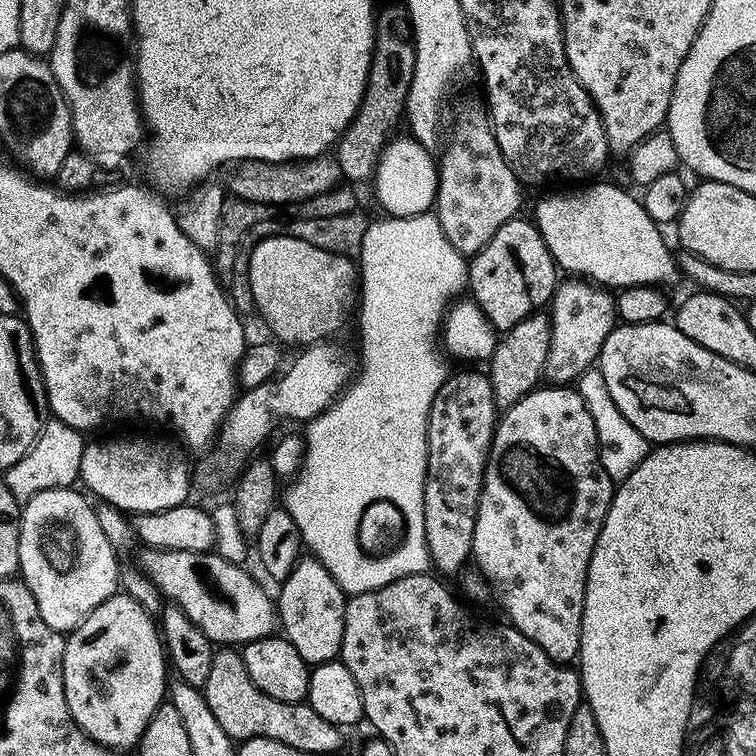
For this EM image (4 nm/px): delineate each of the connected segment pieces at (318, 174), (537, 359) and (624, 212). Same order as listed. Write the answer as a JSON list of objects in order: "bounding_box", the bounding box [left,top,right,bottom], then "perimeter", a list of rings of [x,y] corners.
[{"bounding_box":[230,154,342,206],"perimeter":[[[332,154],[309,156],[307,160],[242,160],[232,170],[230,192],[235,199],[273,206],[298,206],[306,198],[318,198],[342,184],[340,167]]]},{"bounding_box":[486,310,551,410],"perimeter":[[[537,310],[531,316],[522,318],[518,326],[514,326],[497,339],[496,349],[486,361],[486,375],[494,390],[494,402],[497,409],[503,410],[514,406],[514,402],[530,394],[533,388],[541,383],[546,354],[550,350],[551,325],[549,313]]]},{"bounding_box":[534,184,678,290],"perimeter":[[[592,184],[580,186],[577,192],[560,192],[557,196],[544,196],[536,204],[534,223],[542,234],[550,254],[556,260],[557,269],[576,278],[587,278],[597,286],[608,290],[633,288],[643,284],[665,286],[678,276],[677,257],[664,241],[661,225],[646,214],[641,201],[616,184]]]}]

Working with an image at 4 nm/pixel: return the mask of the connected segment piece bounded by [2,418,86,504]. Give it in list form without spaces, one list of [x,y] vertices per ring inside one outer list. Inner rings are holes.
[[[49,419],[45,421],[27,454],[14,467],[5,471],[3,483],[20,504],[28,501],[34,493],[40,493],[44,489],[73,487],[79,479],[85,445],[83,433],[76,428],[66,426],[58,419]]]

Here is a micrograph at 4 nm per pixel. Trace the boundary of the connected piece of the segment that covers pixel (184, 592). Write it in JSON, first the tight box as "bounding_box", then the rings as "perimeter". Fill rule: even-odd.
{"bounding_box":[139,548,278,646],"perimeter":[[[144,548],[139,571],[165,601],[180,608],[216,646],[243,646],[273,635],[278,628],[278,604],[237,561],[211,552]]]}

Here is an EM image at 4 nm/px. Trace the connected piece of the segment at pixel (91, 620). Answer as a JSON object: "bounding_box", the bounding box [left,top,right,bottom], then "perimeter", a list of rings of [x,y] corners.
{"bounding_box":[64,594,166,750],"perimeter":[[[117,594],[102,602],[102,606],[94,609],[78,627],[72,629],[64,642],[64,693],[66,694],[66,706],[74,718],[76,726],[88,736],[88,739],[105,747],[123,750],[131,746],[139,745],[140,735],[146,730],[150,718],[156,713],[161,704],[166,700],[166,684],[164,688],[164,668],[166,672],[166,649],[161,633],[154,623],[150,613],[140,605],[133,596]]]}

